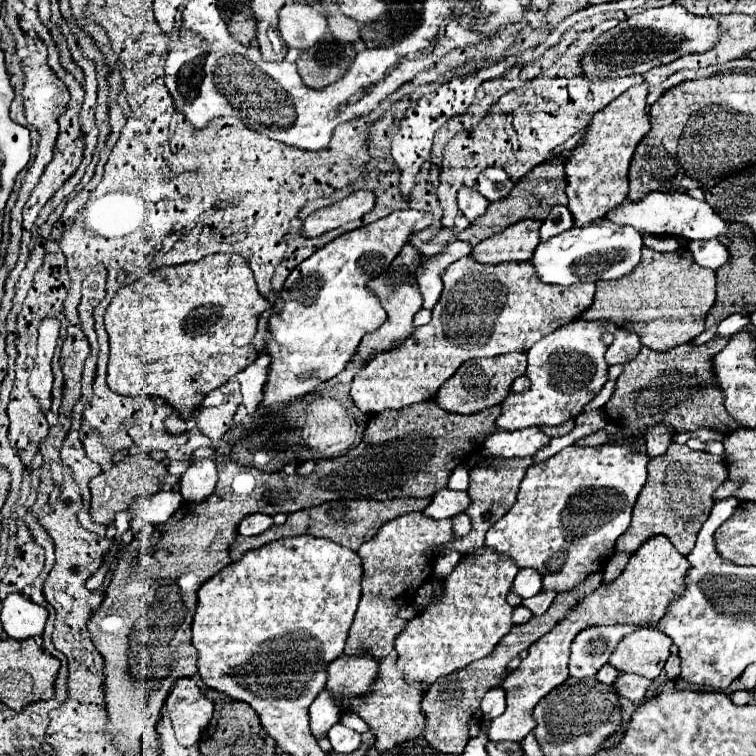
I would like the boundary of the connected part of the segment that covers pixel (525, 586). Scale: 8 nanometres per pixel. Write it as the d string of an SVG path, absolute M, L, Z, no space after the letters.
M520 570L514 578L514 588L512 588L516 594L520 594L520 598L530 598L530 596L536 596L540 590L542 590L542 578L536 570Z

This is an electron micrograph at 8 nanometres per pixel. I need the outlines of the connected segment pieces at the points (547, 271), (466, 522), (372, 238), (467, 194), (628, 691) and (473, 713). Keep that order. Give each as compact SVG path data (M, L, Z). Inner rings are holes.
M600 218L584 228L570 228L548 242L540 242L530 260L542 282L570 286L576 282L616 280L630 274L640 262L640 250L642 236L632 230L632 226L618 226L606 218Z
M456 514L456 518L452 518L452 532L454 532L454 540L464 538L470 530L472 530L472 522L468 518L468 514Z
M400 210L338 236L292 270L282 288L282 312L272 314L268 320L272 338L266 342L266 354L272 362L260 402L262 408L310 394L346 368L362 336L386 322L384 308L366 284L388 268L414 232L430 224L432 214L428 212Z
M460 188L460 194L458 194L458 208L462 210L462 214L474 222L480 214L486 212L488 208L488 200L484 196L480 196L478 190L474 188Z
M620 674L618 680L614 682L614 690L632 702L640 702L650 686L652 680L638 674Z
M598 570L596 574L588 574L576 590L568 590L568 594L558 594L548 608L546 614L534 616L530 622L514 626L502 640L500 646L488 656L482 658L480 662L472 662L472 666L466 666L464 670L456 670L456 674L448 674L448 678L440 678L440 682L434 682L422 698L422 710L426 714L426 728L424 728L424 738L430 742L432 748L444 752L444 754L462 754L464 746L468 742L468 730L474 724L482 724L482 710L480 710L480 700L482 696L490 690L502 684L502 678L506 678L506 666L510 660L518 658L524 650L528 650L538 638L542 638L546 632L552 630L552 626L558 622L558 618L564 618L572 606L576 606L584 596L588 596L592 590L596 590L602 584L604 570Z

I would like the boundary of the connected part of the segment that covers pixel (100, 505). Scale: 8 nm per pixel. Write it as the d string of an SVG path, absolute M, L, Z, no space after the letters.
M142 454L126 456L124 460L114 464L108 472L102 472L96 478L90 480L90 492L92 492L90 516L98 524L114 522L114 514L120 512L120 510L126 510L136 496L140 496L140 494L156 494L160 490L162 482L158 480L158 476L164 470L166 470L166 466L156 462L152 456L142 456Z

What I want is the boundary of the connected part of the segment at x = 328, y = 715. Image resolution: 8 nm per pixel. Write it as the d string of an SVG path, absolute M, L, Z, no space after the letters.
M324 690L310 706L310 728L314 736L326 734L340 720L340 708L334 704L334 698Z

